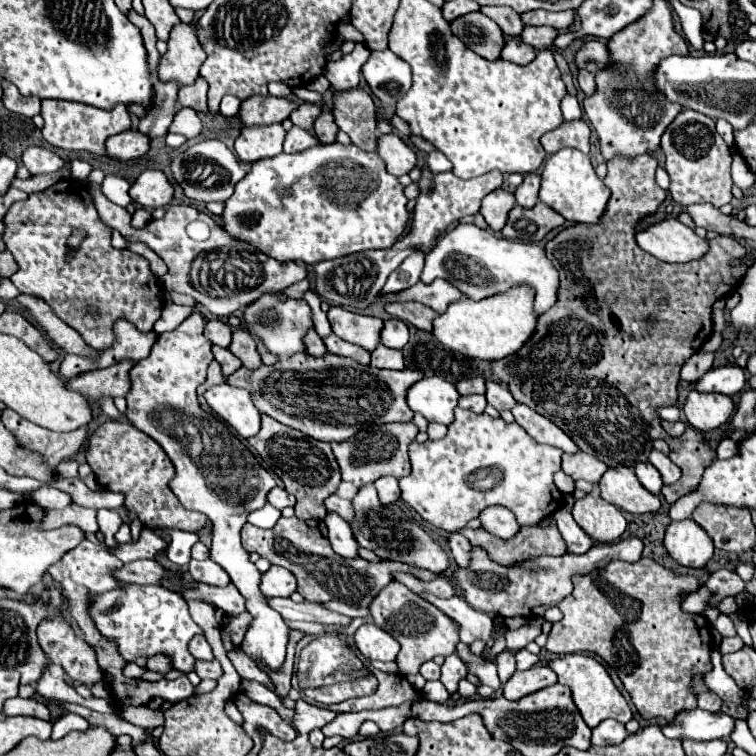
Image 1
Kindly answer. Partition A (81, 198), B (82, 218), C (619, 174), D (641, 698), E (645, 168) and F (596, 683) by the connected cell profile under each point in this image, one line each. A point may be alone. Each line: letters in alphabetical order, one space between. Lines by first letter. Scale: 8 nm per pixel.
A B
C E
D
F

